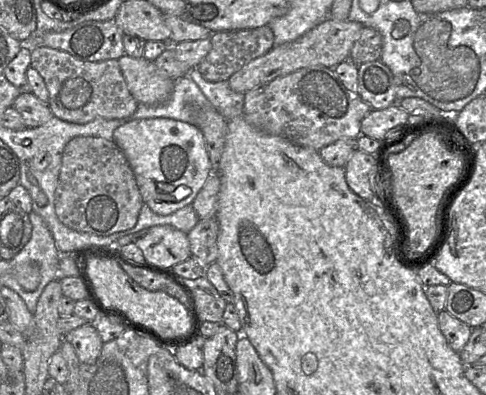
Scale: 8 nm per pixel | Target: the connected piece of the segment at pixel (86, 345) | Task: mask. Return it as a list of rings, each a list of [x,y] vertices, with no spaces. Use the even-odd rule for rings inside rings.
[[[88,323],[70,331],[65,339],[73,346],[79,361],[86,364],[96,362],[103,346],[94,323]]]

